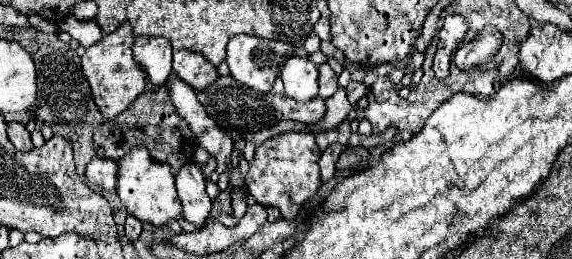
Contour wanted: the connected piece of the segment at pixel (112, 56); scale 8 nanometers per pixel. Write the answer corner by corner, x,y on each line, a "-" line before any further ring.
124,22
116,32
106,34
98,44
90,46
80,58
80,66
90,84
92,98
106,120
114,120
118,114
122,114
144,92
144,86
148,84
146,74
142,72
142,68
136,66
132,58
132,44
132,28

